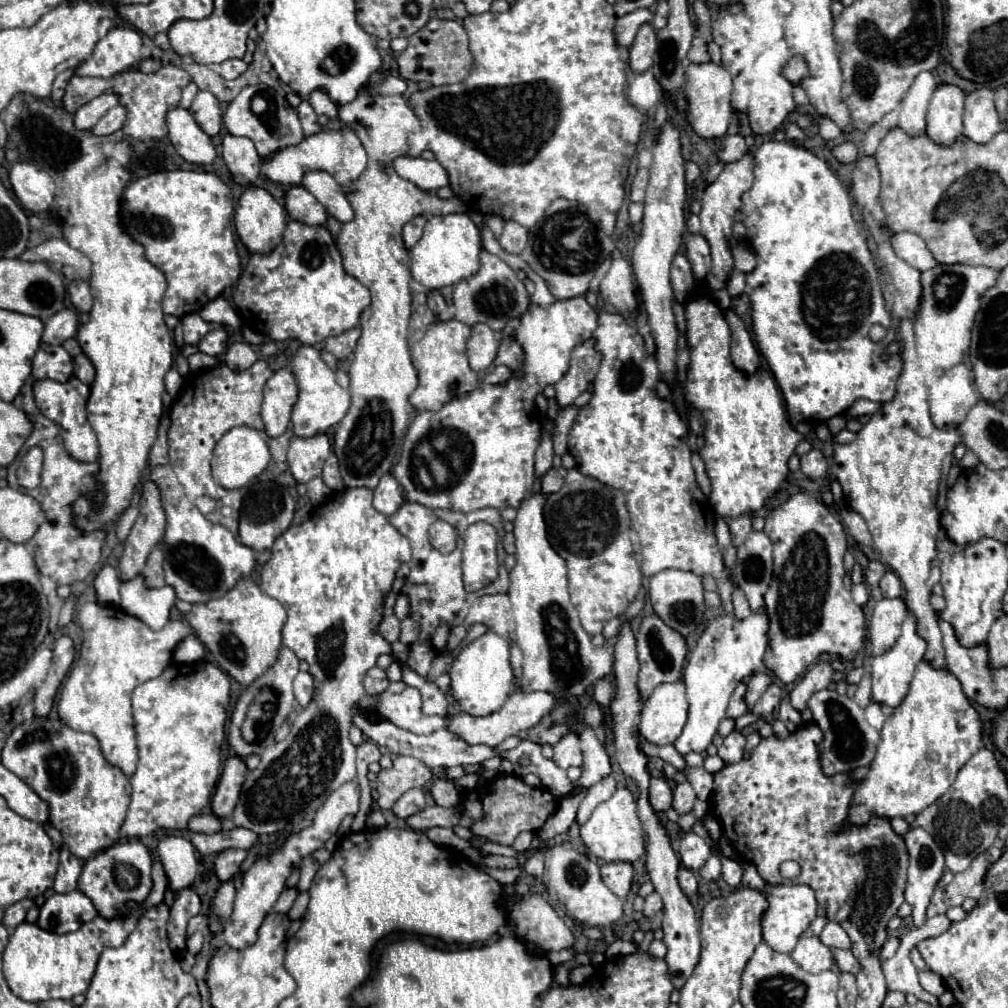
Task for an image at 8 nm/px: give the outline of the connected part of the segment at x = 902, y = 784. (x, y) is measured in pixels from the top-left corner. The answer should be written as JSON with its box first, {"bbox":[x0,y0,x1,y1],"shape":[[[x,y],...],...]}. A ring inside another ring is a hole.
{"bbox":[849,663,983,825],"shape":[[[919,663],[903,703],[895,707],[881,729],[875,759],[855,791],[849,823],[863,825],[871,815],[905,817],[935,803],[955,781],[963,763],[983,747],[983,721],[951,671],[935,671]]]}

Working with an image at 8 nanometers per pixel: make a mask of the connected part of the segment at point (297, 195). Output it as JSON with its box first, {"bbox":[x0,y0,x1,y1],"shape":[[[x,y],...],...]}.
{"bbox":[285,185,327,225],"shape":[[[301,185],[291,187],[287,191],[285,209],[291,215],[291,219],[307,225],[325,225],[325,219],[327,219],[325,207]]]}

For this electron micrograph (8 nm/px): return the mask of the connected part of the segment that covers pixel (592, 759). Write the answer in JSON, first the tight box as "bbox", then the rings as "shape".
{"bbox":[575,727,611,791],"shape":[[[585,727],[579,733],[579,743],[581,743],[581,751],[583,751],[583,775],[579,781],[575,781],[575,791],[579,787],[591,787],[597,781],[601,781],[603,777],[611,775],[611,763],[609,763],[609,755],[605,751],[605,747],[597,741],[595,731],[591,727]]]}

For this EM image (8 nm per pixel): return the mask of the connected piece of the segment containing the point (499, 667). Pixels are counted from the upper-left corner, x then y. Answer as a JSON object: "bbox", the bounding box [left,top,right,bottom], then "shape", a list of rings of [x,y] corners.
{"bbox":[449,631,513,717],"shape":[[[487,631],[479,639],[471,641],[455,657],[449,675],[451,675],[451,693],[455,701],[459,703],[461,711],[475,715],[475,717],[495,713],[505,703],[509,693],[513,691],[513,671],[509,665],[509,643],[501,635]]]}

